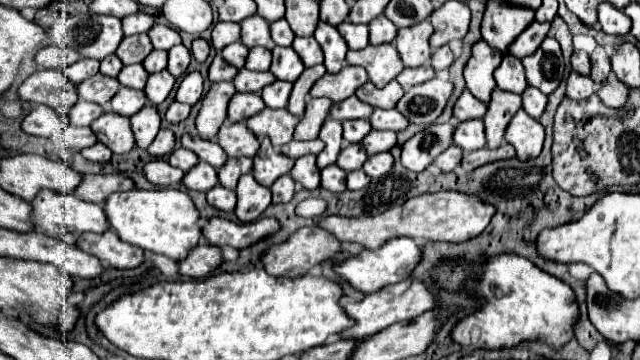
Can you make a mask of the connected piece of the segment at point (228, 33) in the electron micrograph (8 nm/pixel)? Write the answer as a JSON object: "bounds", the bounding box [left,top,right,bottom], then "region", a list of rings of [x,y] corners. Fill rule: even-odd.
{"bounds":[213,21,241,51],"region":[[[223,21],[215,23],[213,25],[213,49],[221,51],[225,45],[239,41],[239,35],[241,35],[239,23],[223,23]]]}

